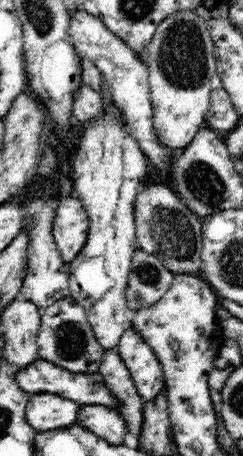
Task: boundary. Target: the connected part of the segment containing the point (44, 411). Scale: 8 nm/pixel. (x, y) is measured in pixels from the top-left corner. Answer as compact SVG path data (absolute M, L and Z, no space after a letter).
M52 393L30 394L26 419L37 433L63 430L78 424L81 406L71 399Z

